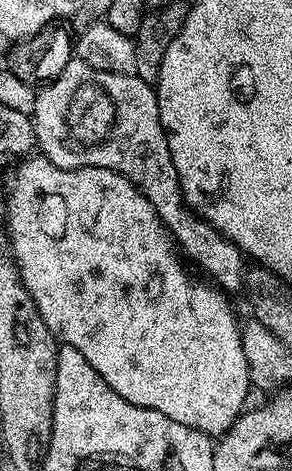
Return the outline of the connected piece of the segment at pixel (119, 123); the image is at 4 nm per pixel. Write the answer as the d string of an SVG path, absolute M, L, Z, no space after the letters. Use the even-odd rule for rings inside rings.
M75 57L69 62L67 69L59 73L59 77L49 80L36 94L37 100L31 118L37 134L37 146L44 158L50 159L56 167L64 171L74 171L80 167L102 167L127 177L153 206L159 221L169 231L169 238L173 240L176 250L186 260L189 258L199 270L206 271L220 290L226 293L242 290L247 270L246 256L230 239L224 239L209 223L198 217L181 197L179 177L175 173L171 149L167 145L167 137L159 117L154 84L144 83L136 73L116 75L100 71L84 63L80 57Z

